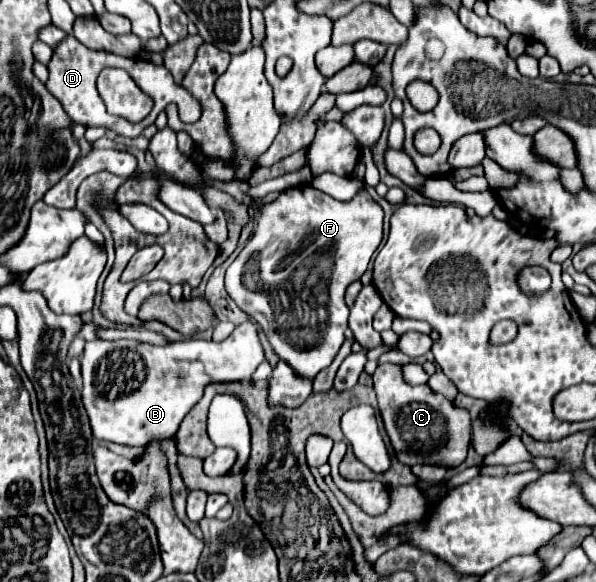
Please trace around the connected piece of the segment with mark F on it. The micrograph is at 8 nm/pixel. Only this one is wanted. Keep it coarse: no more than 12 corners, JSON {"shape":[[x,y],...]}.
{"shape":[[289,188],[227,294],[313,380],[345,342],[345,288],[383,210]]}

